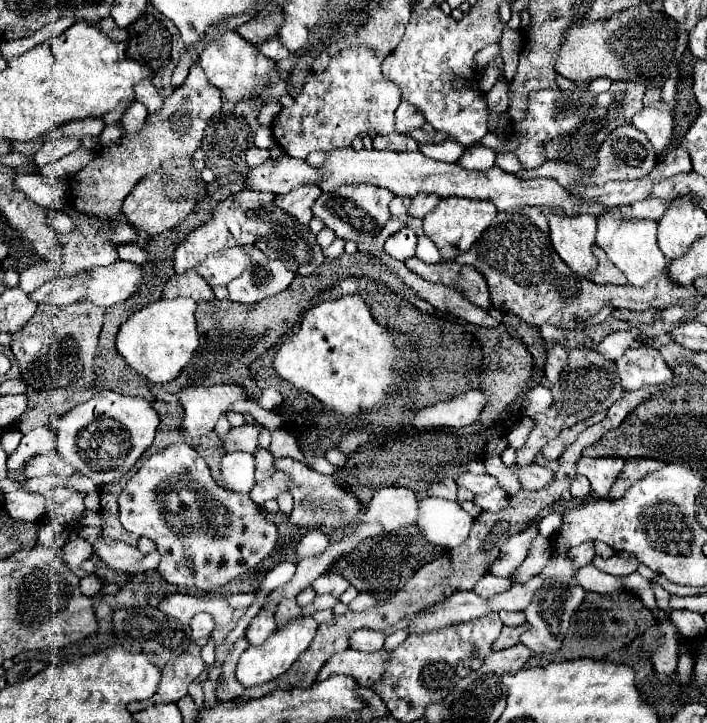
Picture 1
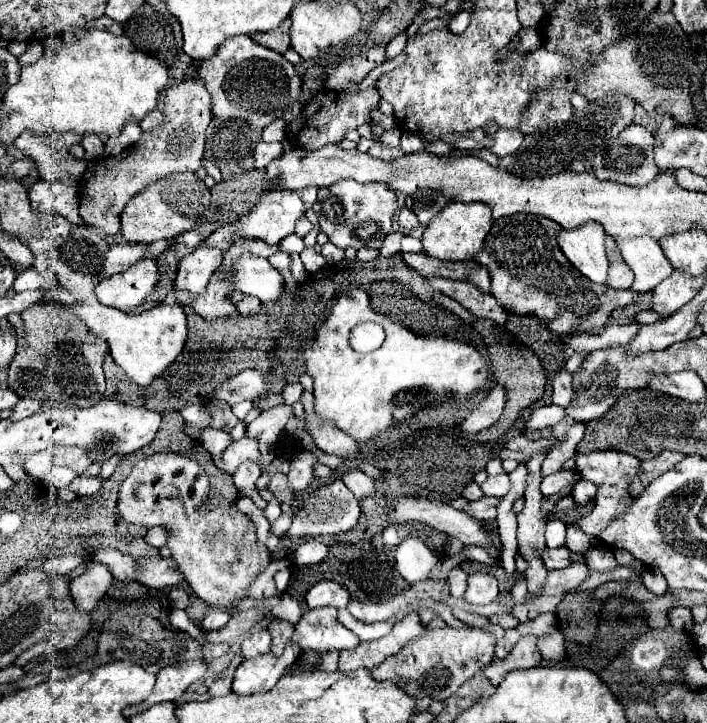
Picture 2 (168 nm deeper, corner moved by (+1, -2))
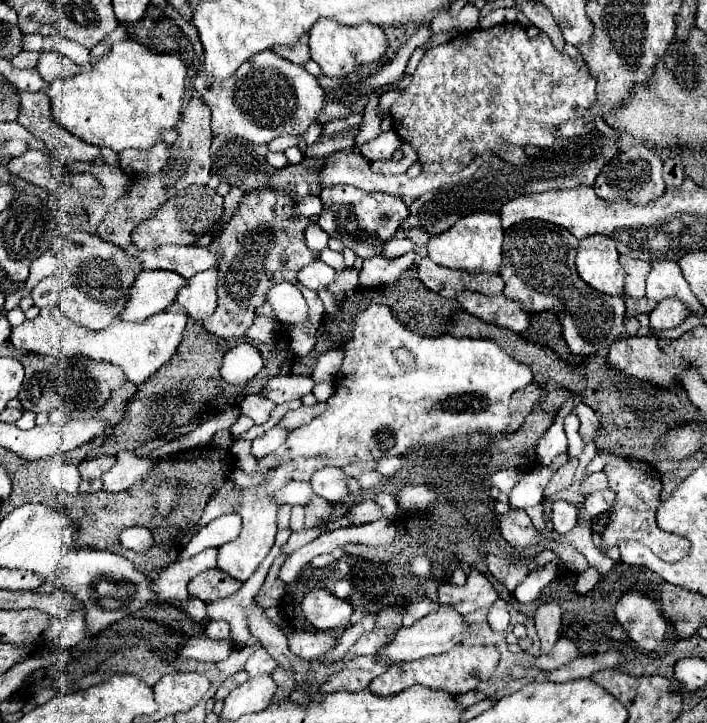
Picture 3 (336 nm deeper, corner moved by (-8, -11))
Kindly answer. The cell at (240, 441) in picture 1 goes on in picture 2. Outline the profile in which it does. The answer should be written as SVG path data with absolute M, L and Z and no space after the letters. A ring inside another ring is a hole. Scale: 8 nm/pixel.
M276 405L276 407L262 411L260 417L246 427L248 435L258 439L258 443L260 443L260 453L262 453L260 467L266 467L276 457L274 447L276 447L278 435L286 427L290 417L292 417L290 405Z

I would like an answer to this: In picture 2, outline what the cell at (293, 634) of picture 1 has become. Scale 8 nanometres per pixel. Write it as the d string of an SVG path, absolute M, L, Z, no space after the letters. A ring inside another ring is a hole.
M288 643L280 657L260 655L256 659L246 659L238 665L232 681L232 693L254 695L270 691L276 681L286 673L286 669L300 657L300 647Z

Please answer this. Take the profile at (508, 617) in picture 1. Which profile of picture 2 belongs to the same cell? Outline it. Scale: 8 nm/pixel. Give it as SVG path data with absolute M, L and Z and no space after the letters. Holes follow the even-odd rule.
M504 613L504 615L490 615L488 617L492 623L496 623L496 625L500 625L502 629L512 629L512 627L516 627L518 625L518 619L512 615L512 613Z

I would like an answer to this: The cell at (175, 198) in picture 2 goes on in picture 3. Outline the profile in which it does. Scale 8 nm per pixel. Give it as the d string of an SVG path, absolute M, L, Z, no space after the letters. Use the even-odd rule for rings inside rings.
M189 186L181 194L169 198L165 206L159 208L159 212L155 212L149 220L141 222L141 226L137 226L131 232L133 244L139 250L151 250L163 244L191 246L205 230L211 230L217 222L221 222L221 214L223 214L223 198L215 194L215 190L209 190L207 186Z

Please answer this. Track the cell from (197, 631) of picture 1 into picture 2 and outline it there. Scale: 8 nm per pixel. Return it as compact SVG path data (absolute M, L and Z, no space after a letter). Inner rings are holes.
M212 609L212 611L204 617L204 621L202 621L202 629L204 629L204 631L220 629L220 627L224 627L224 625L228 623L228 619L230 619L230 613L228 613L228 611Z

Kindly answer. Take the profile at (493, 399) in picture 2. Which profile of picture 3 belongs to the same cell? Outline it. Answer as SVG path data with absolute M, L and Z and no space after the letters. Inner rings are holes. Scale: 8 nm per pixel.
M533 382L517 392L513 392L511 400L509 400L509 408L513 412L511 416L511 424L509 424L509 432L515 432L521 424L523 424L523 418L531 412L533 404L537 402L539 398L539 386Z

